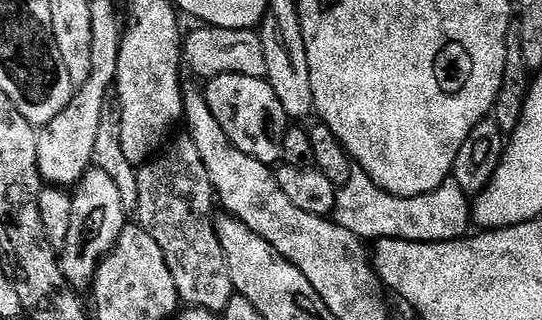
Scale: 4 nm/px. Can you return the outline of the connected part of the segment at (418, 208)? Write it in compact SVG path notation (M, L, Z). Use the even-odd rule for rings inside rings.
M357 169L354 178L339 189L332 218L336 224L352 230L368 242L404 240L438 244L463 239L469 233L472 226L472 202L460 184L452 178L428 194L398 197L388 194L374 183L370 175Z

